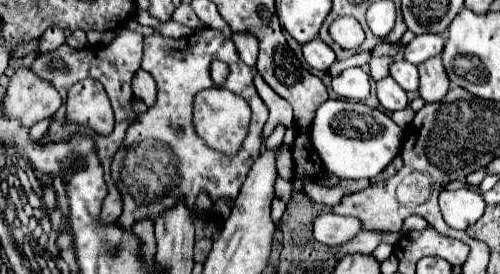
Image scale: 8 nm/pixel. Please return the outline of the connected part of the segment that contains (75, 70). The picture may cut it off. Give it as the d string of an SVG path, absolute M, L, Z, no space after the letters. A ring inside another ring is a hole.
M122 28L122 32L114 38L114 42L110 46L86 46L82 50L74 50L70 46L60 46L56 50L49 53L41 53L32 62L30 70L34 74L40 74L42 78L48 78L61 95L63 101L67 100L67 94L70 88L85 78L96 78L104 84L108 96L110 96L110 102L112 102L112 108L114 108L114 114L116 114L116 126L114 126L114 132L105 137L93 137L93 140L98 146L98 152L100 152L100 160L102 164L106 166L106 172L110 168L110 162L112 162L112 154L120 148L124 136L126 136L126 130L130 128L130 124L136 120L136 112L132 110L132 78L136 74L136 70L140 70L140 62L142 62L142 48L144 48L144 36L140 32L134 32L130 28ZM52 60L62 60L62 64L66 66L66 70L60 70L60 72L52 72L50 70L50 62Z

